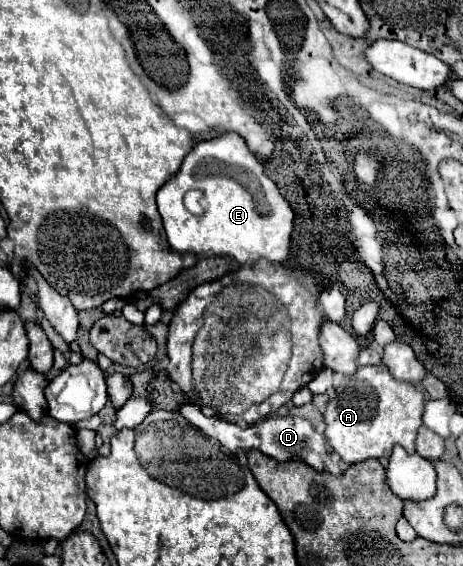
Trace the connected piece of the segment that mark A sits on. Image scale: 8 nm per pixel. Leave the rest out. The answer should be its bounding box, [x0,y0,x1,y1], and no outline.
[323,365,425,465]

